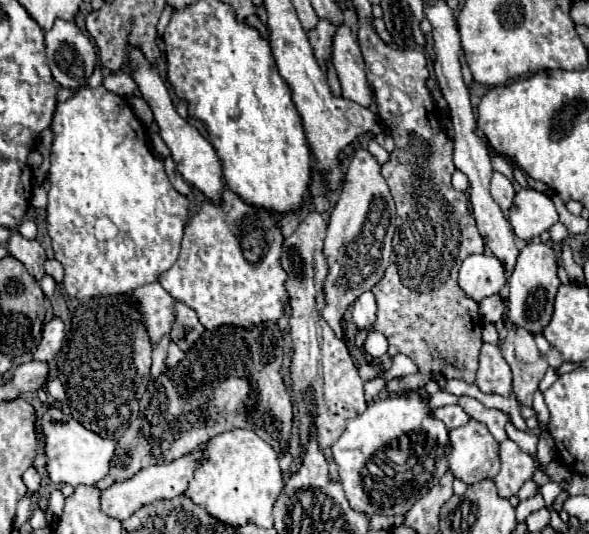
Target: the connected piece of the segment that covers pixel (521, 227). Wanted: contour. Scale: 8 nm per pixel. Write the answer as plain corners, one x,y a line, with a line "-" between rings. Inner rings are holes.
525,187
515,195
515,205
509,211
509,221
517,239
531,241
555,225
559,217
555,203
545,193
535,191
533,187

